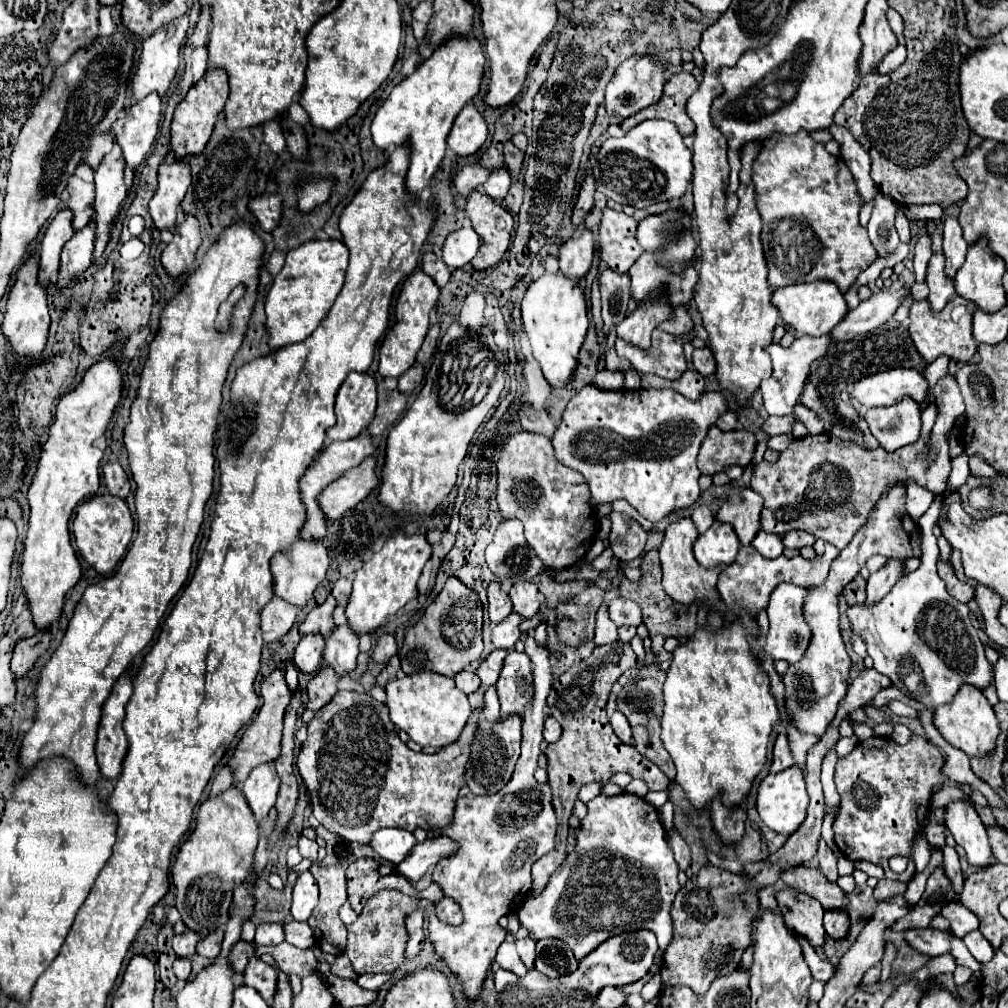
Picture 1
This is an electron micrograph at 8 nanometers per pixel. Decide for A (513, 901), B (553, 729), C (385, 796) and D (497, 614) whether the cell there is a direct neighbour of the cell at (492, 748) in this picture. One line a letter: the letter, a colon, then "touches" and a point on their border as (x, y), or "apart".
A: touches (514, 766)
B: apart
C: touches (469, 751)
D: apart

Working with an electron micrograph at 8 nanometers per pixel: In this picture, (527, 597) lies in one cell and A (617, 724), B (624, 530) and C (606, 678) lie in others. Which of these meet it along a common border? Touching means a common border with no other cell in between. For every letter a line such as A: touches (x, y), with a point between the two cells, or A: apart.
A: apart
B: apart
C: apart

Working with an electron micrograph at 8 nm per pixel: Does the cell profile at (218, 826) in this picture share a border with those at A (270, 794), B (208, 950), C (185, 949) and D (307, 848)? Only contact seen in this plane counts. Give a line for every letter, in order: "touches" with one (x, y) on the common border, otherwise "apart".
A: touches (249, 804)
B: touches (212, 932)
C: touches (195, 931)
D: apart

